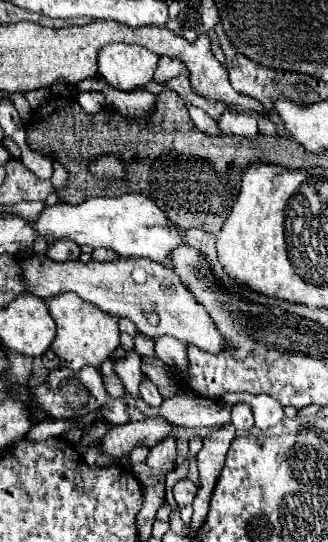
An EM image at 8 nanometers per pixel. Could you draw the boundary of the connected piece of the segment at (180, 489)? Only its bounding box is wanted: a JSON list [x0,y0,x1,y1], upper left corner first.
[172,479,198,507]

